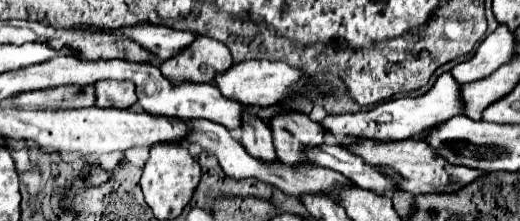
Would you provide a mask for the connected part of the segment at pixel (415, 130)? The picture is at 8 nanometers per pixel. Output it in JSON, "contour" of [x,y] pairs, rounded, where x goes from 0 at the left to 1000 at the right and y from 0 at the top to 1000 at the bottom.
{"contour":[[[865,321],[850,330],[835,394],[808,430],[808,439],[769,439],[769,448],[754,448],[742,466],[723,475],[712,502],[692,502],[692,511],[665,511],[665,520],[631,520],[619,548],[619,575],[627,593],[635,593],[646,620],[650,656],[673,656],[681,629],[688,620],[712,620],[712,629],[731,629],[731,638],[762,638],[762,629],[788,629],[800,620],[804,602],[812,602],[815,584],[823,584],[827,566],[842,566],[873,520],[892,520],[896,475],[885,421],[885,376],[869,348]]]}

